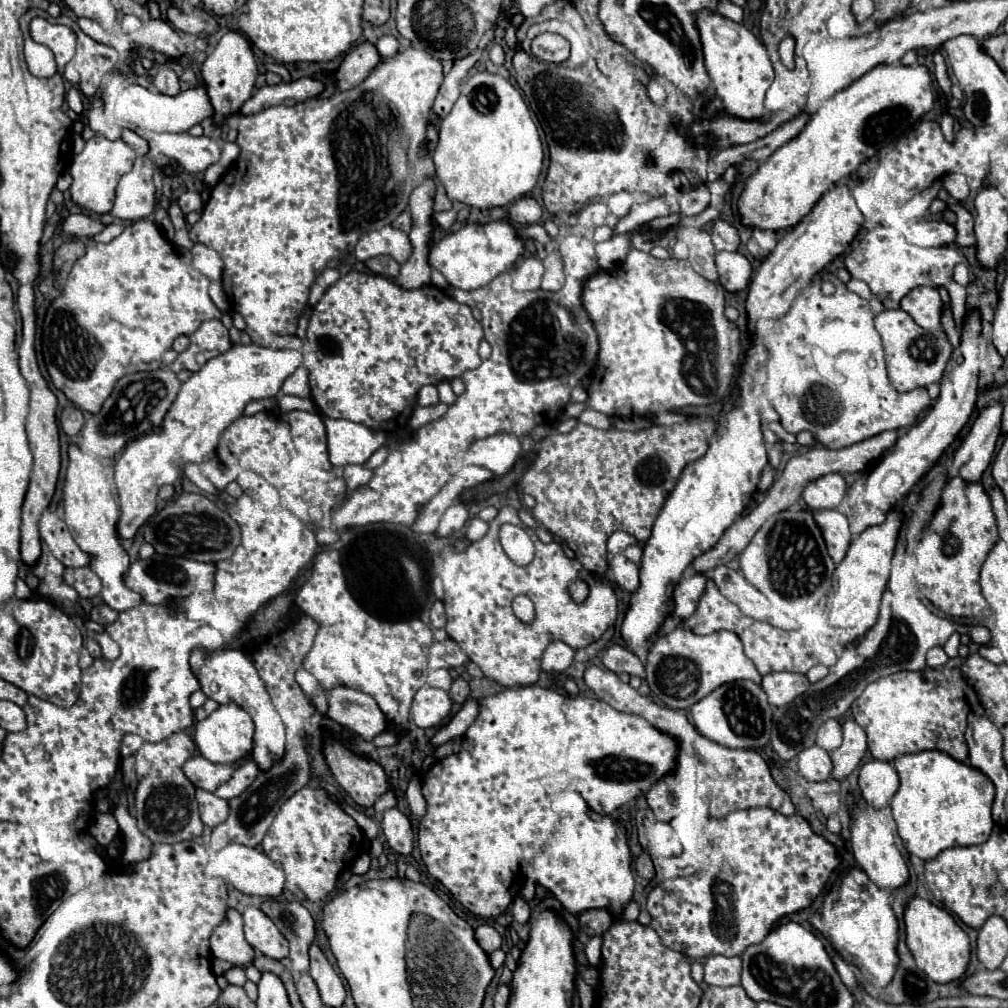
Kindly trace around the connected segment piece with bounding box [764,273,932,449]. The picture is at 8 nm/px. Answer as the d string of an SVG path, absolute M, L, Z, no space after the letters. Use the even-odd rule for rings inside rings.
M822 273L814 283L810 283L806 289L802 289L796 295L790 311L780 319L778 331L774 331L768 337L766 349L768 349L768 361L766 361L764 393L766 399L772 403L772 407L776 409L776 413L780 415L782 427L794 435L800 431L810 431L814 439L828 449L842 449L860 443L868 437L874 437L882 431L910 427L920 415L920 411L932 403L926 387L908 393L898 393L890 385L886 377L880 337L878 331L874 329L874 313L870 311L868 301L864 301L856 293L850 293L846 285L832 273ZM824 281L830 281L836 287L832 295L822 295L820 287Z

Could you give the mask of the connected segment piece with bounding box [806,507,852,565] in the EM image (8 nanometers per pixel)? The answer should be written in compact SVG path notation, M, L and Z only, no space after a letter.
M806 507L806 511L810 511L816 517L816 523L820 525L820 531L824 533L824 541L826 541L826 549L830 553L830 557L834 559L834 563L838 565L852 541L850 535L850 527L848 527L848 519L844 513L836 511L836 509L828 509L828 511L812 511Z

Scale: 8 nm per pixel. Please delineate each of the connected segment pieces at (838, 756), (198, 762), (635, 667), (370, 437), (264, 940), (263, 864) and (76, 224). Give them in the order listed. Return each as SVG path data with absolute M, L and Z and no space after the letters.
M852 719L842 721L842 731L844 731L842 745L830 753L830 759L834 763L832 777L838 781L848 777L860 765L860 761L868 749L866 733L864 733L864 729L860 729L860 725L856 725L856 721L852 721Z
M200 755L188 759L184 763L184 775L200 789L206 789L206 791L216 791L222 783L226 783L232 773L244 763L248 761L248 757L236 761L236 765L216 765Z
M612 645L610 649L606 649L602 661L604 661L606 669L610 669L614 673L638 675L640 679L646 677L646 671L644 671L644 665L640 663L640 659L622 645Z
M324 415L322 419L328 431L330 463L336 469L352 463L354 465L366 463L370 455L386 443L386 435L382 431L352 423L348 419L330 419Z
M258 907L244 909L244 933L246 941L262 951L270 959L284 959L288 957L288 941L278 931L274 921Z
M230 843L224 849L220 849L218 853L214 853L204 869L204 875L210 877L220 877L224 879L228 885L232 885L234 889L238 889L240 893L246 895L260 895L260 897L278 897L284 889L284 871L280 869L280 865L276 865L268 855L264 855L262 851L254 849L254 847L246 847L246 845L238 845L238 843Z
M68 215L62 221L62 233L72 235L72 237L94 237L102 229L104 225L88 215Z

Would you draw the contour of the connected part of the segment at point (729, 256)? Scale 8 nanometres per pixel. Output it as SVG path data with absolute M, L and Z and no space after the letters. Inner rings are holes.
M720 251L716 253L716 267L718 267L718 283L728 291L744 291L752 277L752 265L742 253Z

